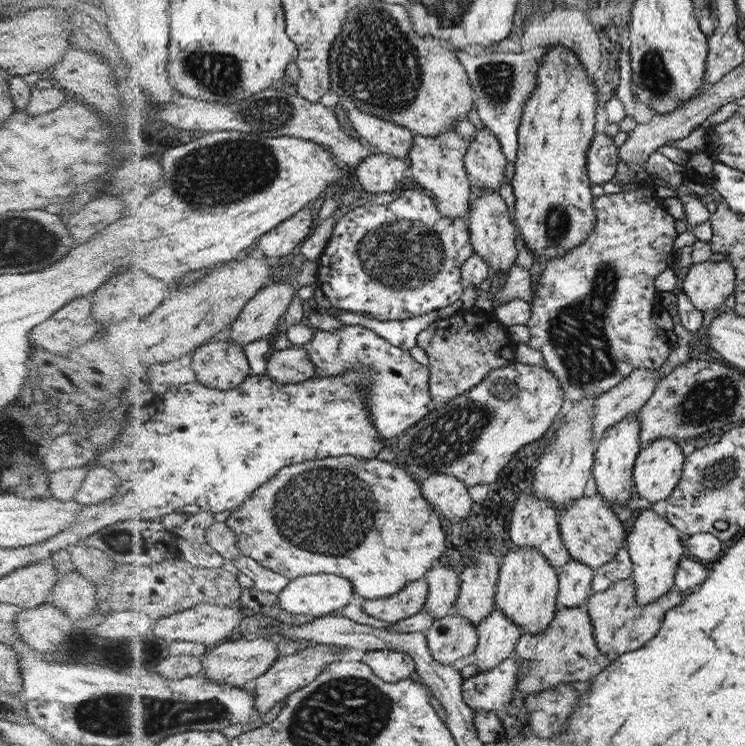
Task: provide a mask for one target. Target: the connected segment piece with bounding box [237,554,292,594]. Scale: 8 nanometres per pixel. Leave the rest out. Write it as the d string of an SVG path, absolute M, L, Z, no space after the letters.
M243 554L239 560L244 560L244 564L240 564L237 568L252 578L256 584L255 586L260 590L280 594L288 588L292 581L285 574L264 566L255 558Z

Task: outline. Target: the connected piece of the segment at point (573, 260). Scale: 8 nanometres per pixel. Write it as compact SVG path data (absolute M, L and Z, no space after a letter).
M653 181L638 183L639 188L636 190L624 190L618 194L605 194L604 196L596 196L595 208L598 219L596 220L596 230L592 231L583 243L578 247L572 247L571 251L559 256L557 259L548 259L544 263L544 270L540 276L538 290L536 290L536 298L531 303L531 317L527 322L527 326L531 332L530 340L527 342L532 348L540 350L544 355L544 368L554 373L554 376L560 381L565 395L574 401L586 399L588 397L598 398L604 392L608 392L612 387L622 383L628 375L640 369L660 369L660 366L666 362L668 354L670 354L670 343L664 341L662 337L656 334L656 330L661 329L650 320L652 314L656 312L664 312L665 307L661 305L658 308L658 300L656 300L656 288L654 288L654 278L664 272L666 268L670 268L670 262L674 261L674 240L676 240L676 226L674 226L674 218L666 212L665 204L662 199L656 195Z

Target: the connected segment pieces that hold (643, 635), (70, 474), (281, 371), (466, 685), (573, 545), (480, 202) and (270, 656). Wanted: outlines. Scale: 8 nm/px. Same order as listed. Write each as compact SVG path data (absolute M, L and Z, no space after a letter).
M630 576L615 581L608 590L596 592L586 600L586 610L594 621L595 641L598 642L599 652L610 658L612 662L626 652L636 651L650 642L663 625L668 611L682 604L680 592L667 592L654 603L640 606L636 600L636 585Z
M84 465L73 469L63 468L52 471L48 475L52 496L64 502L73 500L88 473L89 470Z
M293 345L268 356L267 374L280 384L298 384L319 374L316 363L303 345Z
M511 655L490 672L472 675L462 685L462 697L474 710L505 712L518 692L520 660Z
M598 494L580 497L567 504L564 511L560 511L560 528L563 533L564 544L571 559L587 564L591 569L604 566L616 556L616 550L622 549L624 544L624 528L616 514L606 508L604 499Z
M494 190L472 191L472 197L471 211L466 219L471 221L471 243L474 245L474 252L485 258L489 266L497 271L496 274L510 272L511 268L516 264L515 260L518 251L516 251L516 244L514 243L517 240L517 228L513 224L512 218L510 218L508 206L504 203L499 192L494 192Z
M239 637L229 640L224 644L212 647L204 655L205 673L209 679L230 683L236 688L244 688L251 680L256 680L276 665L280 659L280 650L274 640L261 637Z

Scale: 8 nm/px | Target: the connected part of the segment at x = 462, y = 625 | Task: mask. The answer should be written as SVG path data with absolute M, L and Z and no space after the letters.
M455 612L436 619L425 633L432 658L444 666L452 666L457 660L475 653L478 646L476 627Z

